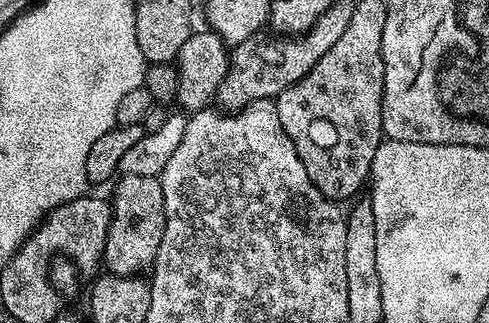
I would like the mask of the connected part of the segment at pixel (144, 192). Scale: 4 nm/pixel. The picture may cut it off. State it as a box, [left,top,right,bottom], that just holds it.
[103,173,166,277]

